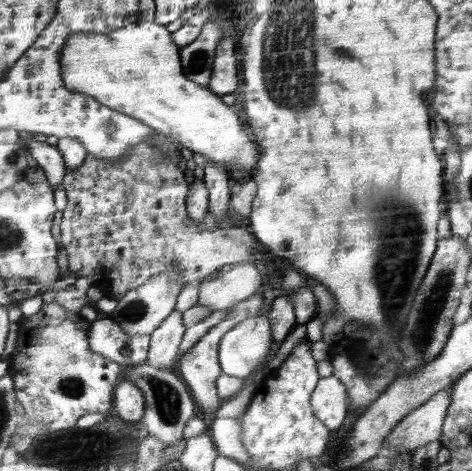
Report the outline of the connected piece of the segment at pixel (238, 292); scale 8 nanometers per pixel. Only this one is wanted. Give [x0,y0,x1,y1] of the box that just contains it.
[197,262,266,310]

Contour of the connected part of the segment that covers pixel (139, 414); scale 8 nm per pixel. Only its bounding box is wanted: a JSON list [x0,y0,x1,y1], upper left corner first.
[115,379,148,422]

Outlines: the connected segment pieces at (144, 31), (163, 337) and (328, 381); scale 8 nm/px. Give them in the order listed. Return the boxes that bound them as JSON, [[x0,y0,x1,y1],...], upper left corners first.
[[62,21,261,172],[147,310,188,370],[310,374,348,430]]

